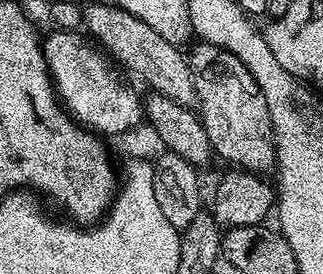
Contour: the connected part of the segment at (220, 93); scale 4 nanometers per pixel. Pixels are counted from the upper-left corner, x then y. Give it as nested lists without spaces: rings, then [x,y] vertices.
[[[196,43],[196,48],[189,52],[192,78],[195,79],[196,98],[198,100],[197,115],[202,120],[205,130],[209,134],[214,155],[228,160],[229,165],[245,172],[267,174],[275,168],[275,131],[269,118],[269,106],[265,106],[265,94],[253,82],[253,74],[241,66],[229,50],[221,50],[212,44]]]

